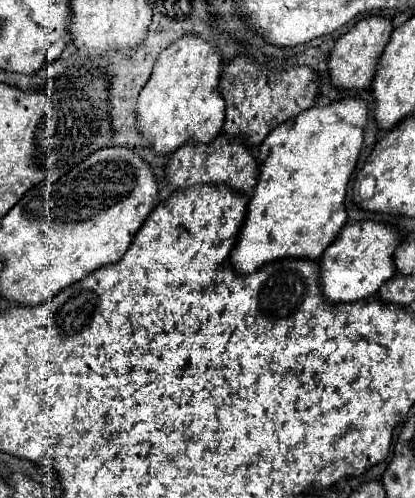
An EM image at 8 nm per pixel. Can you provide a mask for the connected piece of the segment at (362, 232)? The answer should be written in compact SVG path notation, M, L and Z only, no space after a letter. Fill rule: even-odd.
M358 221L344 225L338 233L336 241L324 251L320 257L320 289L328 303L354 303L378 293L378 289L394 277L394 263L390 263L390 255L394 255L394 247L398 247L398 233L394 227L374 221Z

